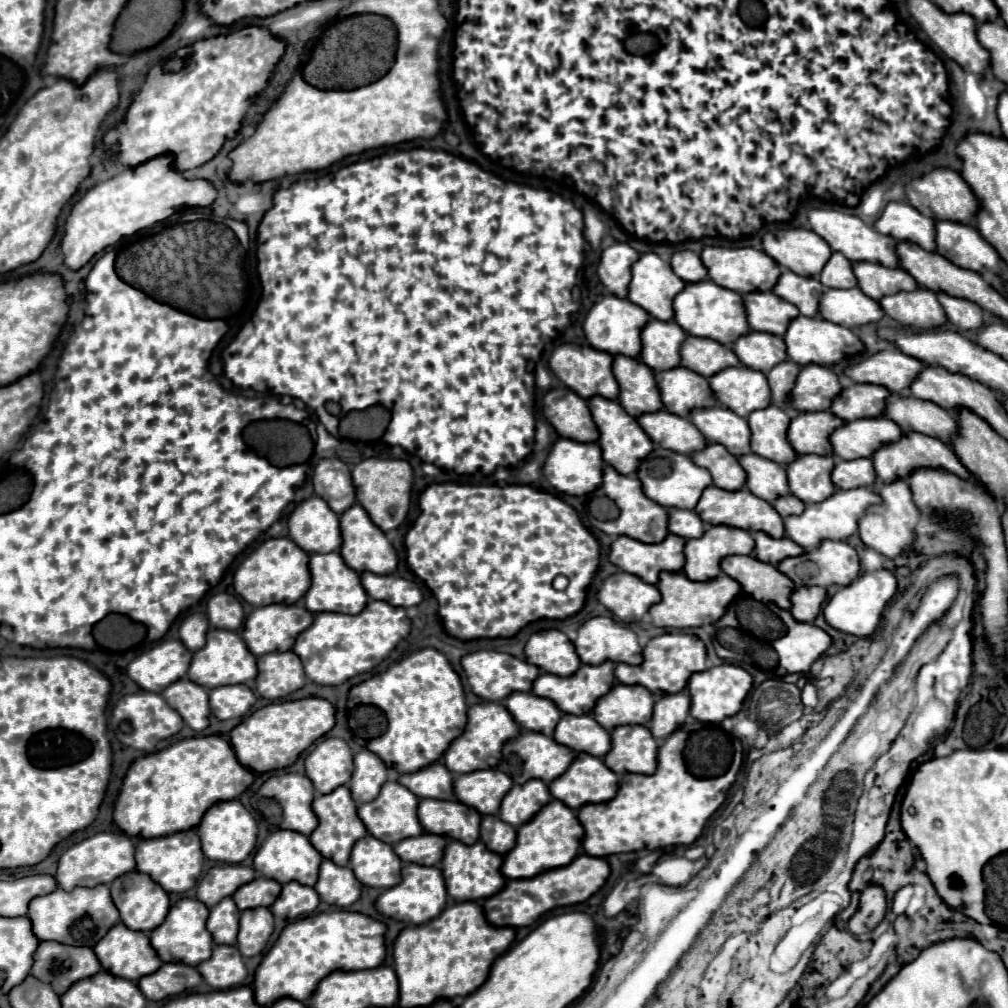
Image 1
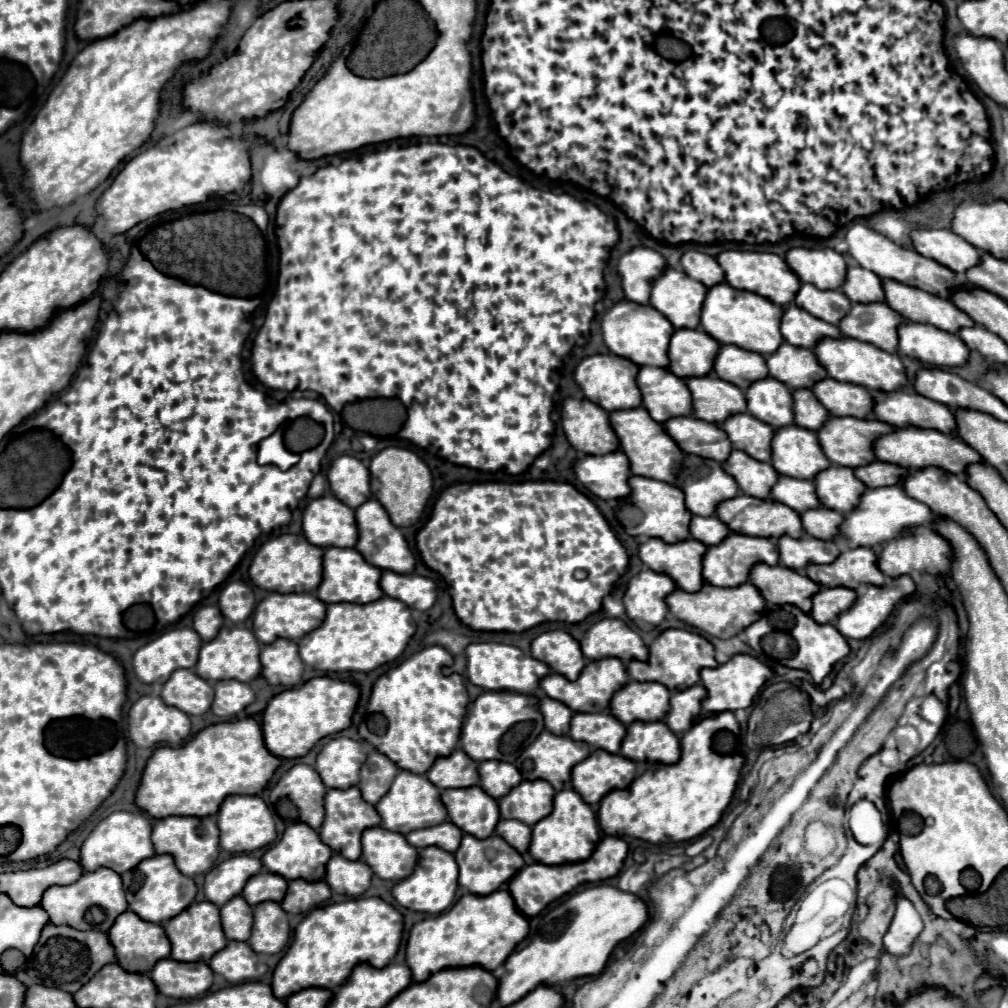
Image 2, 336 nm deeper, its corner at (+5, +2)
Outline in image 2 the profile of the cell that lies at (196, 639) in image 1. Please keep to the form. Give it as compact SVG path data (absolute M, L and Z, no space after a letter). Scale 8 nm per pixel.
M200 606L194 614L194 630L200 634L204 642L216 636L222 622L224 622L224 616L220 616L220 608L216 606Z

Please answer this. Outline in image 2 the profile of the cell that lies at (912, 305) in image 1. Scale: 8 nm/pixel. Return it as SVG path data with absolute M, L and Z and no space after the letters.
M904 322L898 328L900 334L900 354L916 358L924 364L938 368L958 368L970 358L968 346L950 332L938 330L930 324Z

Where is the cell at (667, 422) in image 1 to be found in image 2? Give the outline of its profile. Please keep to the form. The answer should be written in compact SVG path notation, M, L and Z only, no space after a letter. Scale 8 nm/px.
M680 416L670 418L664 426L666 432L676 440L680 450L686 454L724 462L732 452L732 442L718 424L710 424L694 416Z

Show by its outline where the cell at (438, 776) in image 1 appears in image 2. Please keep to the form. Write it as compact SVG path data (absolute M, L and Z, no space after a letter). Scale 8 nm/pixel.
M454 750L448 758L438 758L426 776L440 790L468 788L480 782L478 762L474 762L464 750Z

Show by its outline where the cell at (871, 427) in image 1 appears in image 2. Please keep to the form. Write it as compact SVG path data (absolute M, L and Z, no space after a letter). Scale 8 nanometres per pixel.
M898 428L888 436L882 436L874 442L876 458L882 462L890 462L902 468L924 468L924 464L936 464L936 468L944 468L946 472L956 472L956 476L966 478L966 468L974 462L984 462L982 456L964 444L960 438L946 436L938 430L924 430L924 428Z

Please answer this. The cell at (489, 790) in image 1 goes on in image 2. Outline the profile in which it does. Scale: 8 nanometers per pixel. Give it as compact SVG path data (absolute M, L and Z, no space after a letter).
M500 760L480 762L478 772L480 772L480 786L496 800L506 796L516 784L522 782L518 768L514 764Z

